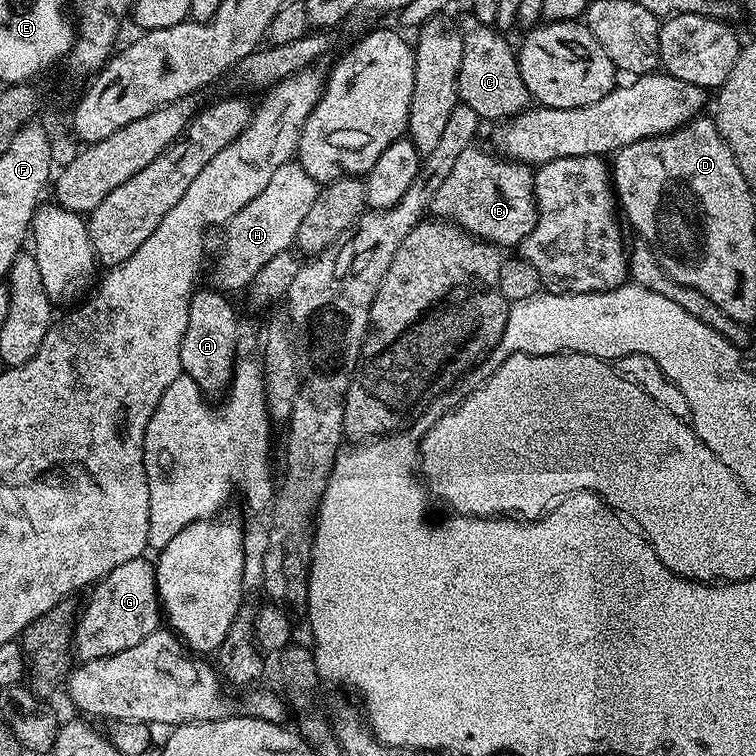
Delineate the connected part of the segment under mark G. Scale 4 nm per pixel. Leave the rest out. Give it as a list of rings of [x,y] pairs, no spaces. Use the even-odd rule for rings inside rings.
[[[141,558],[122,562],[118,570],[110,570],[110,574],[102,577],[87,593],[88,601],[79,609],[72,635],[75,655],[81,661],[106,658],[130,650],[130,646],[138,646],[142,638],[161,627],[162,609],[160,595],[156,593],[156,570],[146,561]]]

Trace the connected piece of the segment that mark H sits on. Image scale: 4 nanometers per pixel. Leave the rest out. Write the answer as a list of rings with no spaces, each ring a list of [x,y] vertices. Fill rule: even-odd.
[[[289,162],[278,166],[270,182],[266,182],[266,190],[262,190],[254,202],[246,202],[246,206],[242,206],[242,210],[228,220],[223,229],[224,249],[216,260],[211,283],[225,294],[233,294],[239,288],[247,289],[255,275],[272,258],[293,247],[298,226],[302,226],[310,206],[314,206],[317,191],[316,180],[302,170],[300,163]]]

